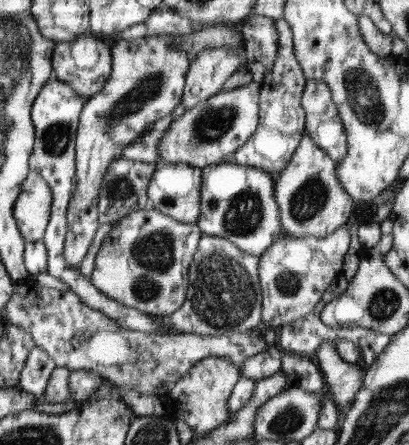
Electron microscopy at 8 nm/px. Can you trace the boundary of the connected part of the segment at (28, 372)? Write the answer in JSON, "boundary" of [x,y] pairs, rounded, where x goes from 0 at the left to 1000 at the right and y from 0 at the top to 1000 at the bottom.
{"boundary":[[[83,775],[51,834],[44,872],[78,888],[103,885],[120,870],[130,836],[130,802]]]}

